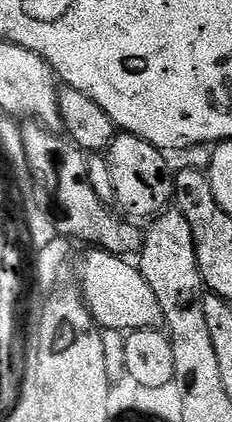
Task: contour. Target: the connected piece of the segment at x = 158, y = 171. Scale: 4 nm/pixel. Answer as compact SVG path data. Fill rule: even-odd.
M120 133L108 146L106 158L110 165L110 173L114 177L115 206L125 216L133 215L128 217L148 221L173 202L174 171L173 168L168 168L169 156L165 152L150 145L142 137Z

